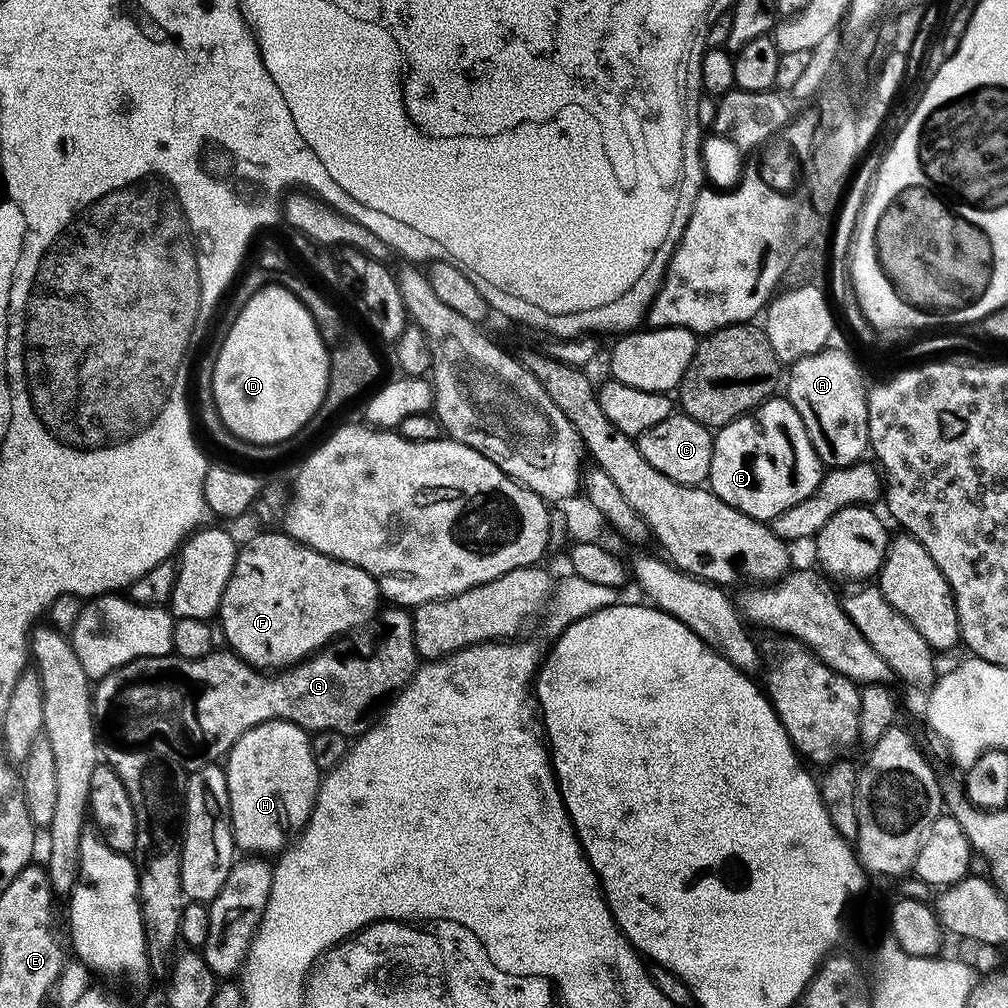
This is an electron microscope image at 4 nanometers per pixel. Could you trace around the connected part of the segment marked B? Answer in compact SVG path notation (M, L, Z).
M769 398L751 414L745 414L732 420L715 433L712 441L712 461L708 471L707 483L710 491L722 502L738 509L755 520L770 522L778 514L790 510L798 502L811 496L822 479L822 465L810 438L806 426L787 398Z

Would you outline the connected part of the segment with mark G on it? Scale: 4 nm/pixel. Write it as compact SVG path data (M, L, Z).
M400 606L385 607L379 613L379 624L380 633L373 640L356 640L353 644L341 643L339 645L341 648L337 652L334 650L335 647L329 646L316 655L309 656L307 660L301 660L299 664L293 664L292 667L277 671L275 674L253 668L231 650L223 650L224 652L213 650L208 656L197 660L187 660L175 654L160 656L160 668L172 668L185 680L190 680L196 685L198 689L196 701L200 703L198 726L202 726L208 752L212 755L209 757L227 757L234 742L238 742L238 738L242 738L246 730L271 720L285 720L296 724L309 734L337 731L347 738L355 738L372 727L385 701L412 681L412 675L418 667L412 612Z

